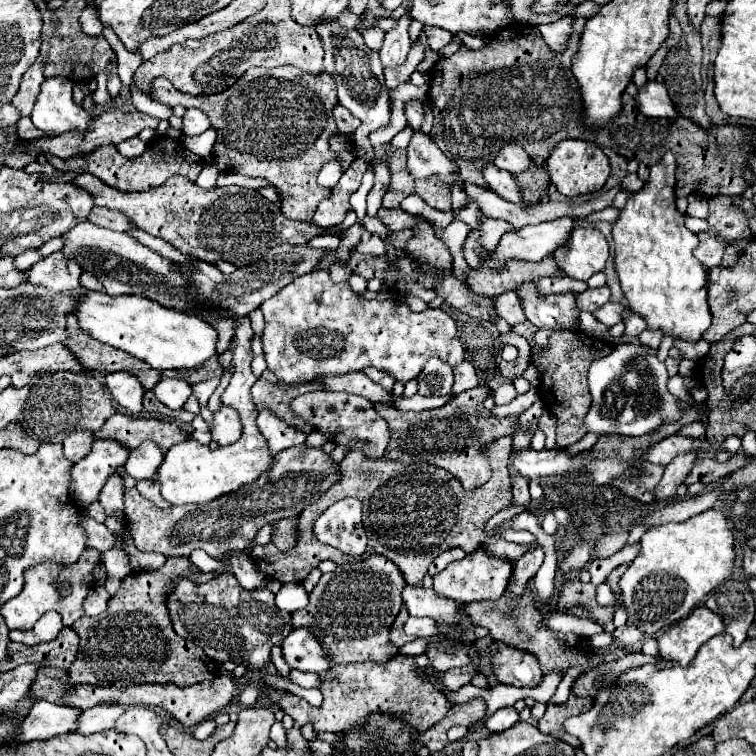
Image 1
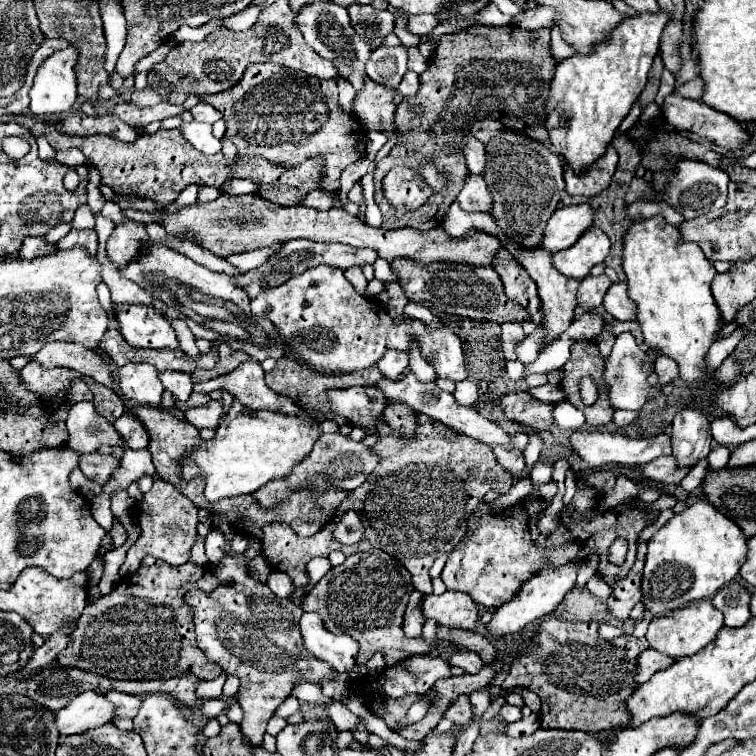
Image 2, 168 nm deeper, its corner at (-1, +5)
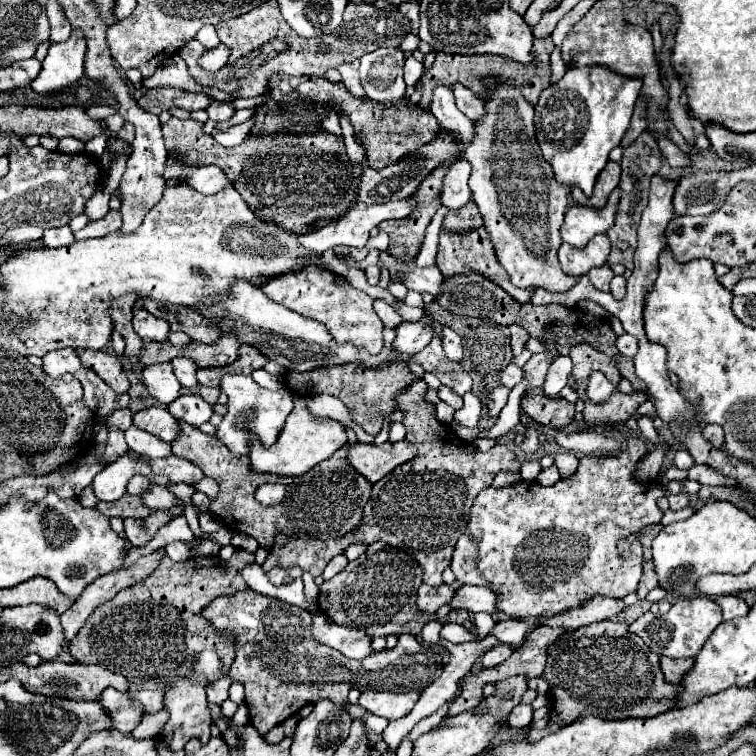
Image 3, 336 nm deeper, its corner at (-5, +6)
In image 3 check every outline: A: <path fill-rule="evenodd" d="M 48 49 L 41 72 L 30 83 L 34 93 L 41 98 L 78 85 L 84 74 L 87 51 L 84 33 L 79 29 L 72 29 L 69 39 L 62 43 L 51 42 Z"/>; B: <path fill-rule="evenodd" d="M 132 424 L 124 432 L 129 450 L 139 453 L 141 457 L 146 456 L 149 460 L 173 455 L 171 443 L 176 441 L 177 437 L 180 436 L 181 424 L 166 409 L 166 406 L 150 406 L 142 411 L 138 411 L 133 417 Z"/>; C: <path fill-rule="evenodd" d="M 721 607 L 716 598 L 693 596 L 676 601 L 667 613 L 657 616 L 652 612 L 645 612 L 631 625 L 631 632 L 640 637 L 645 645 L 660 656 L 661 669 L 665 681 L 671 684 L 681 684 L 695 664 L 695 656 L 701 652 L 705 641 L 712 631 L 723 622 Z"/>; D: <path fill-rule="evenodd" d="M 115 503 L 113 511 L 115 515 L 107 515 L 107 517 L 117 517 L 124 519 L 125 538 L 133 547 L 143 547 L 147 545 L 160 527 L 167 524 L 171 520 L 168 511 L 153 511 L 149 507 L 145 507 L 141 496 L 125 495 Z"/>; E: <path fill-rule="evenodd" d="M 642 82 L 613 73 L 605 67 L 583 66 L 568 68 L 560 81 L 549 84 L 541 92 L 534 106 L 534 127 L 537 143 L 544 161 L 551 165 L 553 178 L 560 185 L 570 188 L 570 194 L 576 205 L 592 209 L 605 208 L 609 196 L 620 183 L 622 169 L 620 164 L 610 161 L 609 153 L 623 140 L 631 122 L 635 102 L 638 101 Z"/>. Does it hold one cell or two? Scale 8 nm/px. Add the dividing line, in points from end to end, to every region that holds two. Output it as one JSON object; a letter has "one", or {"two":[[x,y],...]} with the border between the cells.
{"A":"one","B":{"two":[[133,425],[151,432],[158,438],[170,443]]},"C":{"two":[[660,656],[669,656],[673,659],[693,658]]},"D":{"two":[[154,511],[143,517],[128,516],[124,520]]},"E":{"two":[[609,159],[598,173],[590,196],[587,196],[578,187],[570,188]]}}

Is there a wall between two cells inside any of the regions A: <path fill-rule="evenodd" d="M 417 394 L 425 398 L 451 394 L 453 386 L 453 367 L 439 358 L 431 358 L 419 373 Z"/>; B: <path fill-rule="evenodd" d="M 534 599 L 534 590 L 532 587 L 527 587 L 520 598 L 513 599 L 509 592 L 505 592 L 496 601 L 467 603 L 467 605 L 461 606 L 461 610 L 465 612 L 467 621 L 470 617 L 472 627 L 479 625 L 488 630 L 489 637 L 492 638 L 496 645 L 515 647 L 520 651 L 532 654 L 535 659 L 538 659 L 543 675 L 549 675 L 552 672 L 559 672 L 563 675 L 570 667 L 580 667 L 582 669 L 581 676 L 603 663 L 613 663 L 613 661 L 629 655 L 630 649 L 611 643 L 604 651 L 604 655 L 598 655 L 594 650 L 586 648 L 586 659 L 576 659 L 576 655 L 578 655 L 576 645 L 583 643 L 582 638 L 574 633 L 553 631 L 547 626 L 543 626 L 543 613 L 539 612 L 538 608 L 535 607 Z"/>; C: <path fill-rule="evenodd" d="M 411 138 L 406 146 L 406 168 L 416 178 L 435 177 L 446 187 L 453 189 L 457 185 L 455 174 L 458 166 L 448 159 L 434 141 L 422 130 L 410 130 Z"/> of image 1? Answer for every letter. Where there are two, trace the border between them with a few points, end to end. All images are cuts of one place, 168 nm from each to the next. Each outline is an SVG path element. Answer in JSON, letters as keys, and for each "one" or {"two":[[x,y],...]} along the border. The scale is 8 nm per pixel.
{"A":"one","B":"one","C":"one"}

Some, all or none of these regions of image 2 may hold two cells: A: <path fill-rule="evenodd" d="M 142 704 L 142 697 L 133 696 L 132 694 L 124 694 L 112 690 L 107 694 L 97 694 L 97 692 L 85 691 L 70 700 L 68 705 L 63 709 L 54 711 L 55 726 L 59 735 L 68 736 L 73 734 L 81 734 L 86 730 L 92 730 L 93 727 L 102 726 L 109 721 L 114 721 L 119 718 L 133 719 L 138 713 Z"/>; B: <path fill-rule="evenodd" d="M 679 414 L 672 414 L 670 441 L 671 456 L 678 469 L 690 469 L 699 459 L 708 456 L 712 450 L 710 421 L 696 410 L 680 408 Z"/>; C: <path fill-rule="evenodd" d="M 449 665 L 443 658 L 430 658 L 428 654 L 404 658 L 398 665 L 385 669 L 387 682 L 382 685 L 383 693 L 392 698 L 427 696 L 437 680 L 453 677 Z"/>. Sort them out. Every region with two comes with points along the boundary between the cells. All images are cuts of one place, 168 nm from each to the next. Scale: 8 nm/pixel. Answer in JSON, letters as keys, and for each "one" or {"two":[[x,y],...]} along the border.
{"A":{"two":[[105,695],[104,697],[113,706],[112,720]]},"B":"one","C":"one"}

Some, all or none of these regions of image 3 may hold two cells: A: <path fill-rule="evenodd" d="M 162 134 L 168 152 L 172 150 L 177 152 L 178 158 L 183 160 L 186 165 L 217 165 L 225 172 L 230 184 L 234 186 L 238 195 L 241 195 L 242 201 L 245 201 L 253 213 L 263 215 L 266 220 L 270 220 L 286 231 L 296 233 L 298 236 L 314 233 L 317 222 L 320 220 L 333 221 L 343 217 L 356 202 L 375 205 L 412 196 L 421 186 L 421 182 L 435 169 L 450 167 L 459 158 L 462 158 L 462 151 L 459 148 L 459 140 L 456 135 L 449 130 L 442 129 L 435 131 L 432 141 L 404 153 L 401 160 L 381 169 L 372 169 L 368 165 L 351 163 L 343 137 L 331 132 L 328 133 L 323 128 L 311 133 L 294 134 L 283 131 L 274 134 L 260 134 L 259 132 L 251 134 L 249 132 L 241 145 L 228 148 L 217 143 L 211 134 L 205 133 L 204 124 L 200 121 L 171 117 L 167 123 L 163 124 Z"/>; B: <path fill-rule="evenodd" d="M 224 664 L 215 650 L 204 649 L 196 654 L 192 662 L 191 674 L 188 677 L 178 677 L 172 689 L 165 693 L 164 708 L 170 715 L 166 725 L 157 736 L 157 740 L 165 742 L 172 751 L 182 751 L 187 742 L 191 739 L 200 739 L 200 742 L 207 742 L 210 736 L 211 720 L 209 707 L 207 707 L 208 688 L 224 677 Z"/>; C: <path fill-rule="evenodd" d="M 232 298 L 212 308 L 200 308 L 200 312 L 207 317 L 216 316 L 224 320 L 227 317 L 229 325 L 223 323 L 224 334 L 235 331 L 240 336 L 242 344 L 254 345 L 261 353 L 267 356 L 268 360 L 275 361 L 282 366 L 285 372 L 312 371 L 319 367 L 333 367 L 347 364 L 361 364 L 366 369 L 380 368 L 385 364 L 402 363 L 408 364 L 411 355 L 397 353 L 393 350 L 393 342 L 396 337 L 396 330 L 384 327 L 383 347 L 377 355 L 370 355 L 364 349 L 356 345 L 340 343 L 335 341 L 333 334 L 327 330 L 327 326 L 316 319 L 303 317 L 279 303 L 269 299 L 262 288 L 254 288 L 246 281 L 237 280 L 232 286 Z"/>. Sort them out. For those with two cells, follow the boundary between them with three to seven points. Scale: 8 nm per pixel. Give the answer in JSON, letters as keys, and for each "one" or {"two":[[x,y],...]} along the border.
{"A":{"two":[[365,165],[359,183],[357,201]]},"B":"one","C":"one"}

